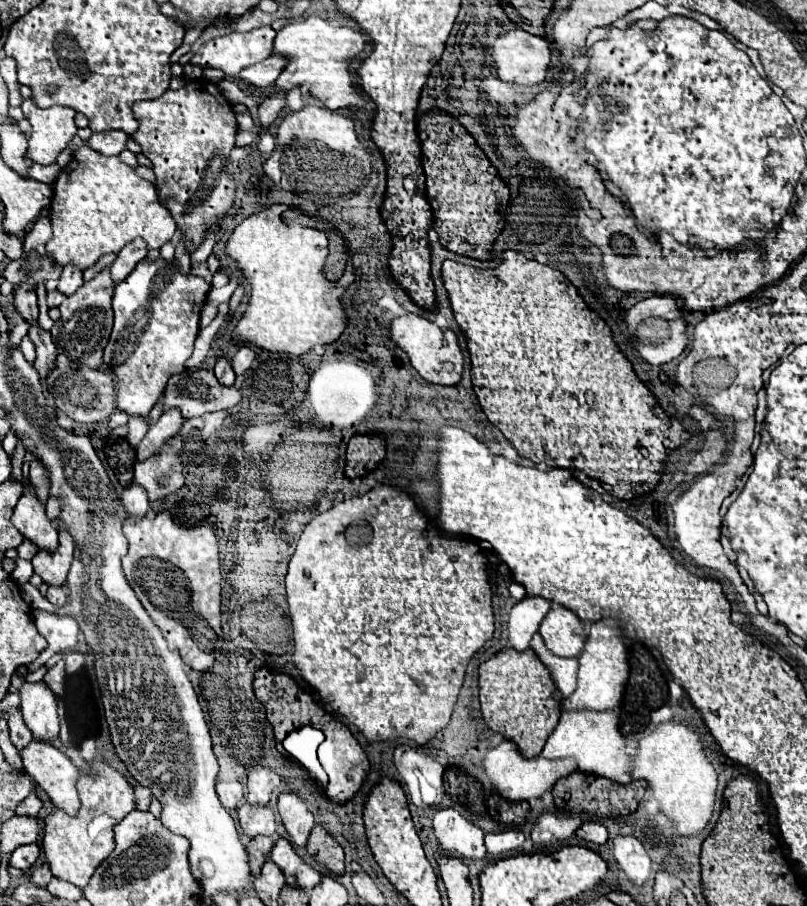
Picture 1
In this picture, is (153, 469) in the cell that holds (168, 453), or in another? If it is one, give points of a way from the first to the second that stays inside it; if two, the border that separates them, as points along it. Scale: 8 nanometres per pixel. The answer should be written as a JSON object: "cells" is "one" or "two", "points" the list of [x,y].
{"cells":"one","points":[[163,465]]}

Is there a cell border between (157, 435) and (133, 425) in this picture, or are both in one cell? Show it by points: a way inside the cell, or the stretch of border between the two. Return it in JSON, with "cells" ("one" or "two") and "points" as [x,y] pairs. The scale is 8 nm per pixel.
{"cells":"two","points":[[135,449],[138,448],[140,442],[144,439],[144,436],[148,433],[149,426]]}

